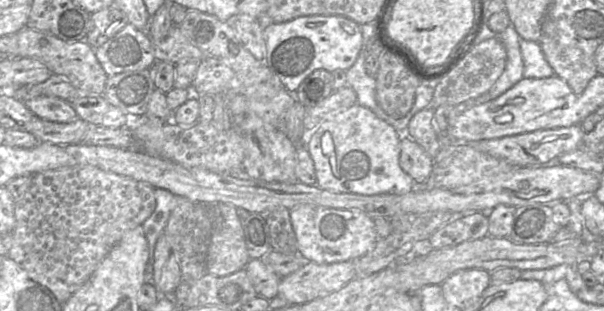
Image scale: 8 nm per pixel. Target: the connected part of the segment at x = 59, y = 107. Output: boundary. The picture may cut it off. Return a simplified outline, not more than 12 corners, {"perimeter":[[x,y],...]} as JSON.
{"perimeter":[[38,96],[23,103],[46,121],[71,123],[78,118],[71,103]]}

